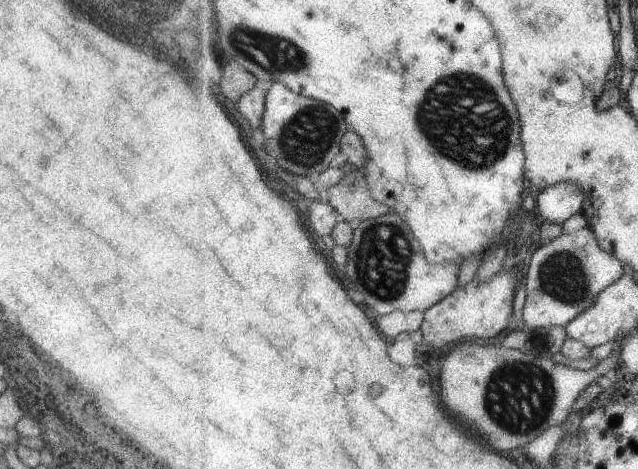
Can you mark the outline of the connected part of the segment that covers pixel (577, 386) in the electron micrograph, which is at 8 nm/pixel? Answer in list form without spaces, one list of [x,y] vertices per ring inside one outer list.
[[[469,340],[461,342],[456,349],[448,349],[442,359],[441,380],[445,386],[445,398],[453,412],[465,418],[475,430],[483,432],[493,446],[499,450],[513,450],[519,446],[531,444],[535,438],[545,434],[552,426],[560,426],[571,416],[573,405],[577,398],[585,392],[588,386],[597,382],[597,378],[605,376],[609,370],[620,368],[621,344],[593,370],[579,370],[547,358],[537,358],[537,355],[525,354],[520,349],[506,348],[501,344],[481,346],[481,342]]]

